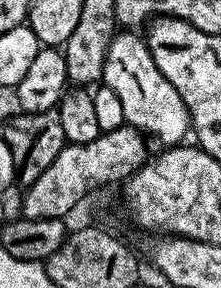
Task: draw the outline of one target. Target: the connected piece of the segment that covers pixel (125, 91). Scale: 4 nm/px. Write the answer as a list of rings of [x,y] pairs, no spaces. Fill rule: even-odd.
[[[125,29],[114,35],[108,50],[103,76],[104,86],[112,89],[123,104],[126,124],[144,133],[150,140],[158,139],[162,148],[168,149],[186,142],[185,134],[190,134],[191,120],[189,106],[179,97],[175,85],[163,77],[155,57],[151,57],[149,44],[140,34]]]

